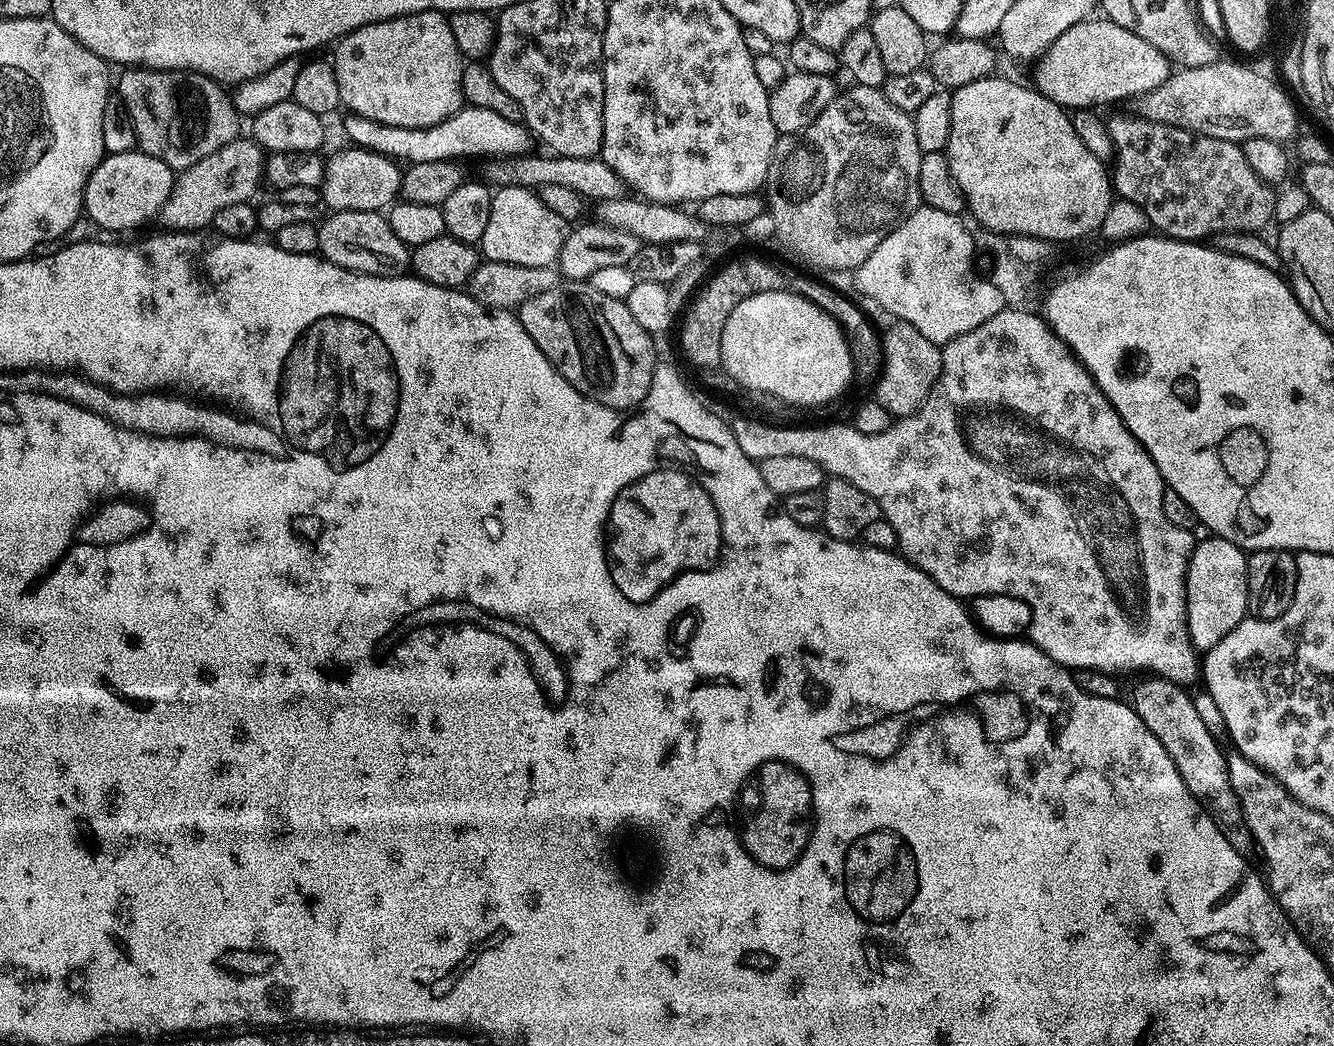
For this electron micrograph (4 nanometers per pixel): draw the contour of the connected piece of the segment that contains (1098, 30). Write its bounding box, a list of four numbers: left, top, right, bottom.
[1035,18,1170,110]

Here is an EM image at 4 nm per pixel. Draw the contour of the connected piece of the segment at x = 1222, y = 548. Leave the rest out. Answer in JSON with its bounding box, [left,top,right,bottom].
[1184,535,1248,654]

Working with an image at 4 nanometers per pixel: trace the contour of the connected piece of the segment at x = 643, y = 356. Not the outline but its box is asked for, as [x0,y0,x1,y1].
[518,282,658,410]

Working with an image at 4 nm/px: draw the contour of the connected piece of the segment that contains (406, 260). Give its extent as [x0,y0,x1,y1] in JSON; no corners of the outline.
[319,210,412,276]

